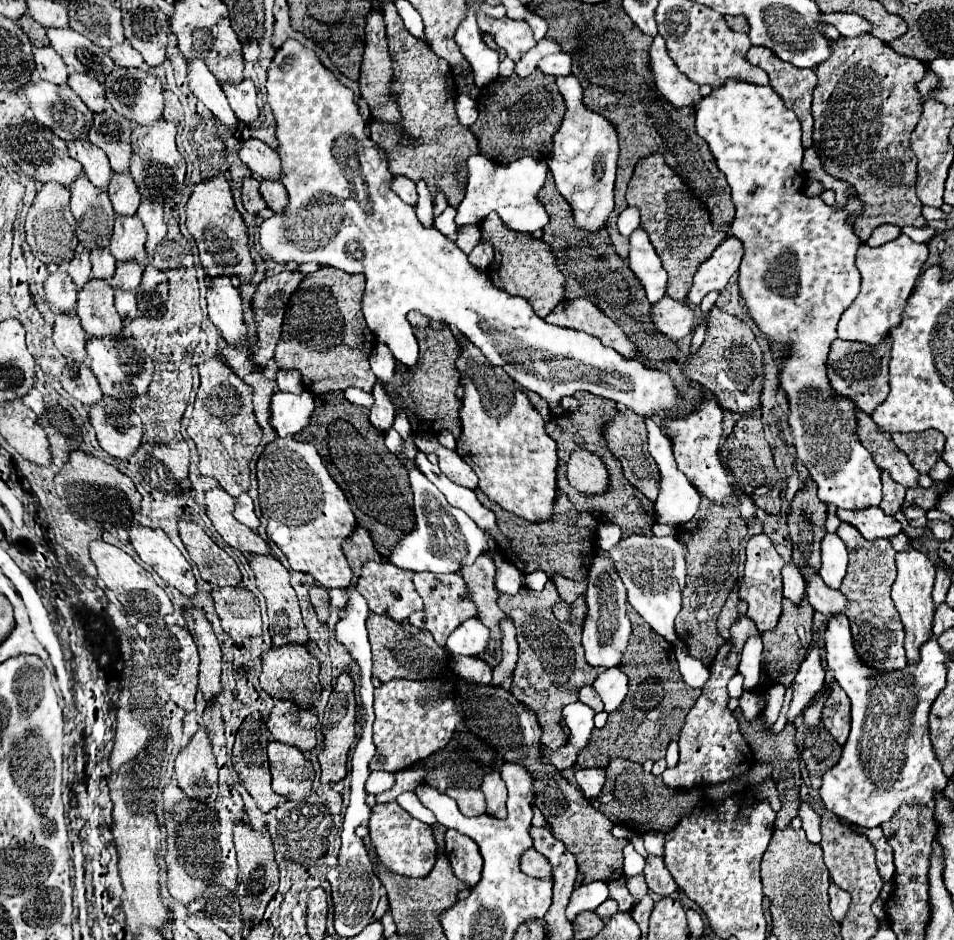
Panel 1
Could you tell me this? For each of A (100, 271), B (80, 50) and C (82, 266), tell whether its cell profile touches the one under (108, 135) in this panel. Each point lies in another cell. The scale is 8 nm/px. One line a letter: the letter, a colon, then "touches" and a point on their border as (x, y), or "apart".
A: apart
B: apart
C: apart

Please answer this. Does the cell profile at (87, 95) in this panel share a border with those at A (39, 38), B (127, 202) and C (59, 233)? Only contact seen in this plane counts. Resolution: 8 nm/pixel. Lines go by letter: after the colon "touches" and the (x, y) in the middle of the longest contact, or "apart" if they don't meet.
A: apart
B: apart
C: apart

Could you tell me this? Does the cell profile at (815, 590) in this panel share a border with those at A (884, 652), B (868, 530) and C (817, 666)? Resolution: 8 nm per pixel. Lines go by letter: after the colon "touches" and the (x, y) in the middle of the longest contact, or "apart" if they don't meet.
A: touches (845, 600)
B: apart
C: apart

